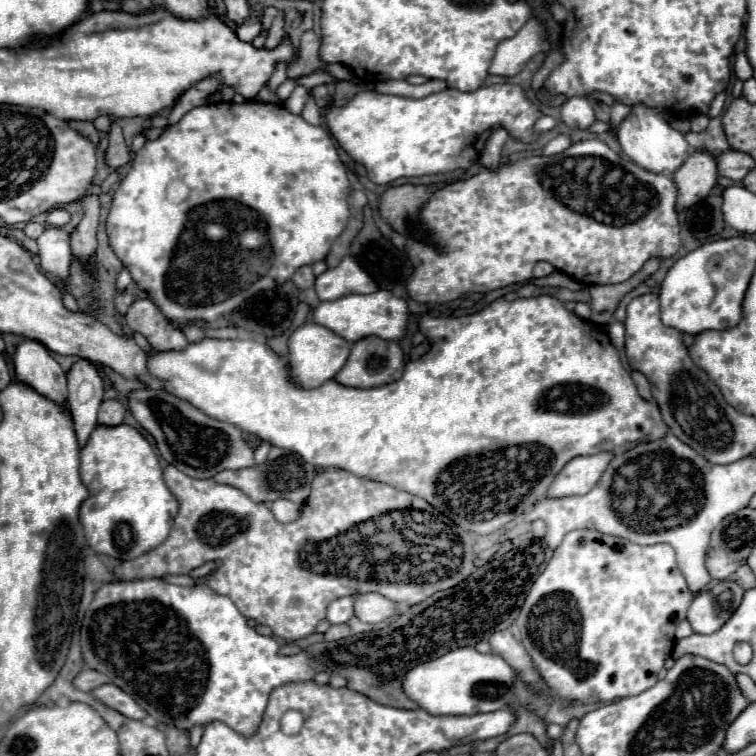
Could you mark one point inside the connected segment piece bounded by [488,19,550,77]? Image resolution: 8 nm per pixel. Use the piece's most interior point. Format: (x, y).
(512, 54)

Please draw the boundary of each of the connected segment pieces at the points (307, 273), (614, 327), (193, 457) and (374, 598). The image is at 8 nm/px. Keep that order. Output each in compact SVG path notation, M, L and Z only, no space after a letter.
M300 267L296 273L294 273L294 277L292 277L292 281L296 283L296 287L298 289L308 289L308 287L312 287L314 285L314 273L312 273L312 267Z
M612 321L608 325L608 335L610 335L610 341L616 349L624 349L624 325L620 321Z
M142 389L130 393L128 407L134 419L156 439L160 455L188 477L210 479L226 469L236 471L254 465L254 449L238 427L204 415L184 399L162 389Z
M378 593L354 595L354 613L360 621L380 623L396 613L396 603Z

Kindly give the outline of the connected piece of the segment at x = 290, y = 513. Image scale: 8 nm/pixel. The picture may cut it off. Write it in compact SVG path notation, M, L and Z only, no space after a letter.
M278 499L278 503L272 503L270 509L280 523L294 523L302 515L302 505L290 503L286 499Z

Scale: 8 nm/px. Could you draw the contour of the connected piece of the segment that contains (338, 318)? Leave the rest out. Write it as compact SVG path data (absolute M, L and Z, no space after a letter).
M382 289L370 295L348 295L336 301L324 301L314 309L314 321L318 325L332 329L336 335L342 335L350 343L356 343L358 339L364 339L370 335L386 341L398 341L408 333L410 311L408 311L406 299L390 295L390 291Z

